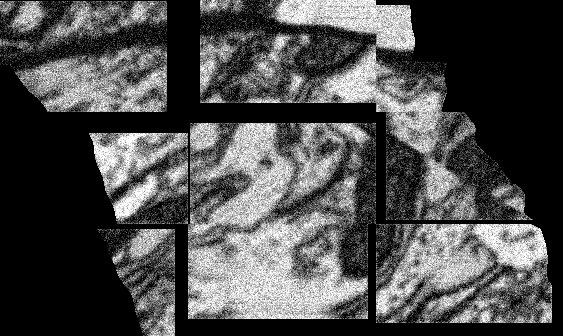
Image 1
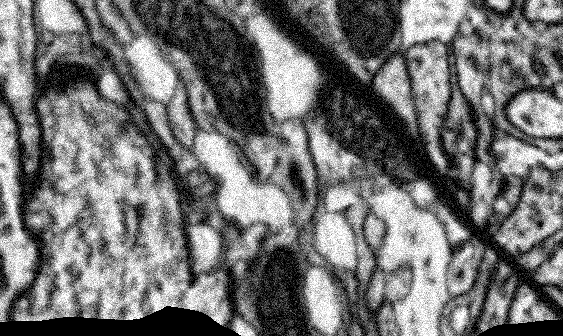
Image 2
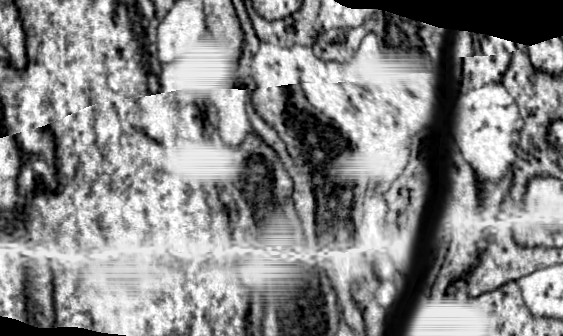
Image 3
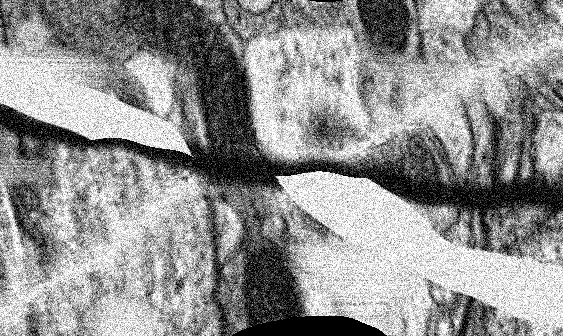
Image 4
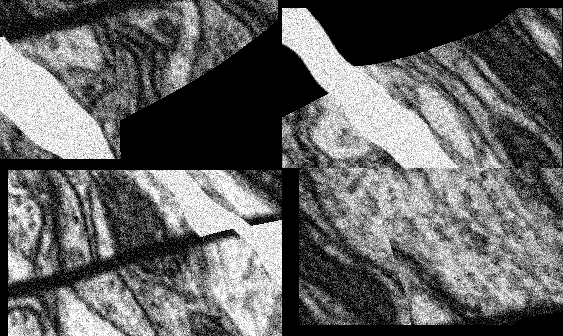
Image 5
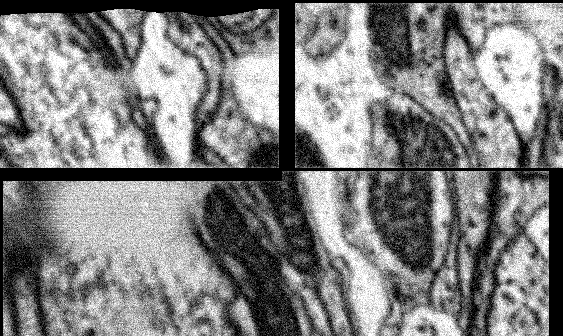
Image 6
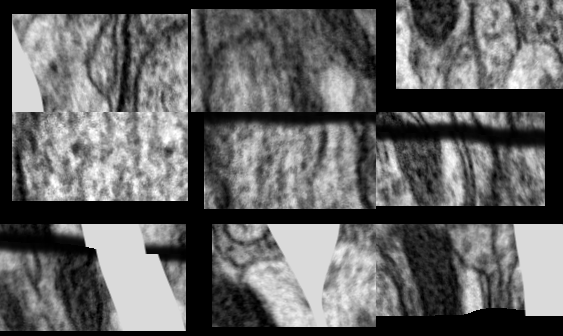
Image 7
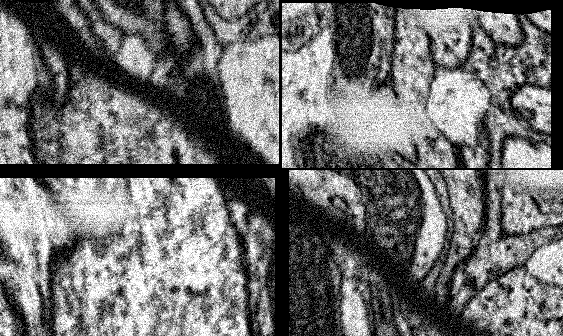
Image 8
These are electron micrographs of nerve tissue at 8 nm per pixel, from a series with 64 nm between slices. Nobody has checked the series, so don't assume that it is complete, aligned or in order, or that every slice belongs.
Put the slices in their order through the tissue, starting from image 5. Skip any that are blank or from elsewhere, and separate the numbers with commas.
5, 6, 3, 8, 7, 4, 2, 1

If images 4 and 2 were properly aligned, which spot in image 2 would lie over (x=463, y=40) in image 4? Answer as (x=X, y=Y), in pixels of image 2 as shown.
(x=445, y=45)

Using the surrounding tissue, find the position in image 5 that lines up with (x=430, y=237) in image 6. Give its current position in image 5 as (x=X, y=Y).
(x=111, y=221)

